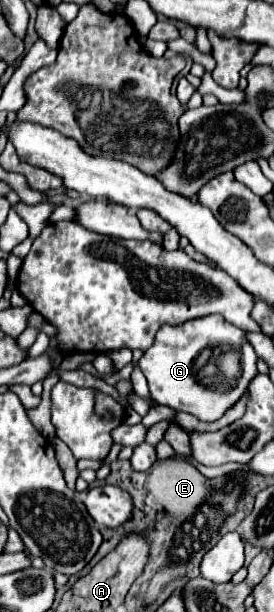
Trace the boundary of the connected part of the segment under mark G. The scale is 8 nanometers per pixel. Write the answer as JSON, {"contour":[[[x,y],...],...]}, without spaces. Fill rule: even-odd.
{"contour":[[[214,315],[198,321],[186,321],[176,327],[164,325],[156,333],[152,347],[140,359],[140,369],[148,379],[150,397],[158,405],[190,413],[200,421],[216,421],[248,391],[250,381],[258,375],[256,359],[258,357],[246,341],[244,331]],[[226,351],[238,351],[240,369],[236,373],[224,373],[218,369],[218,359]]]}

